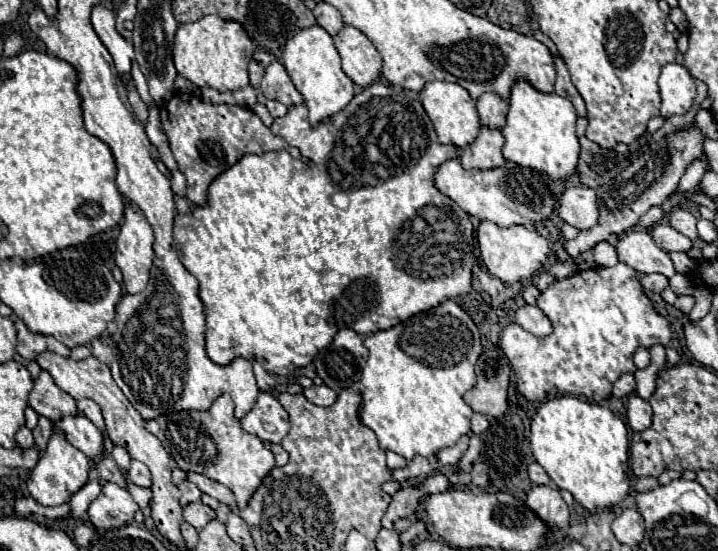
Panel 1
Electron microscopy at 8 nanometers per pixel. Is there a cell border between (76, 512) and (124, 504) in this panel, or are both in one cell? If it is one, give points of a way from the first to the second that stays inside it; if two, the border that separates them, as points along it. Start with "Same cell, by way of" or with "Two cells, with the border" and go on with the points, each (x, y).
Two cells, with the border (86, 518), (89, 504), (101, 494), (102, 485)

